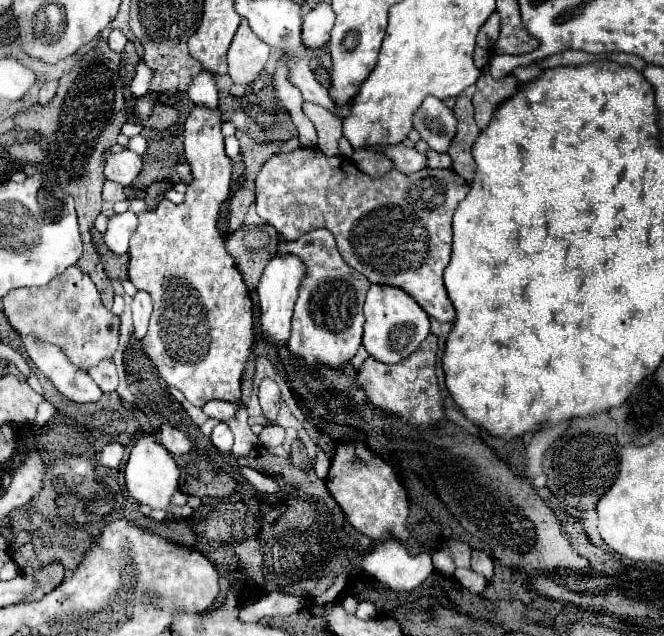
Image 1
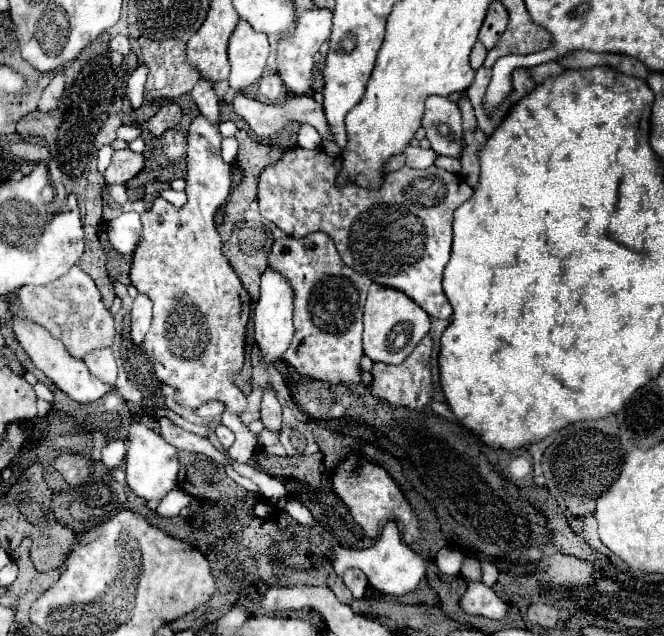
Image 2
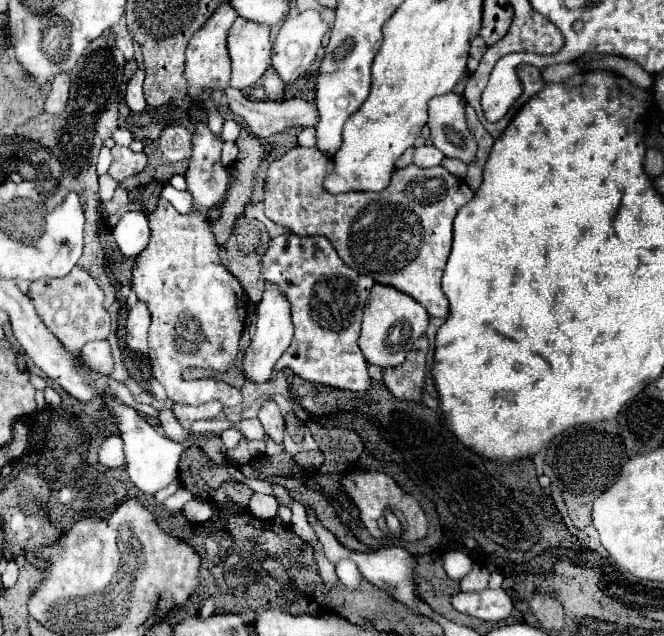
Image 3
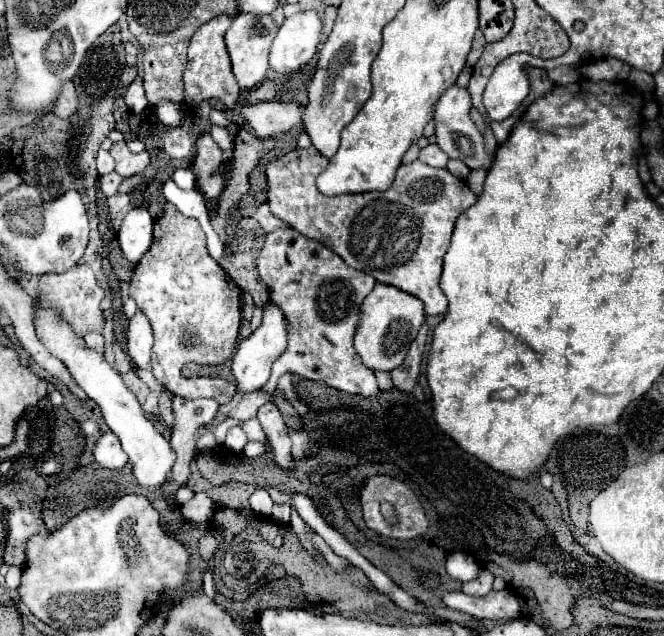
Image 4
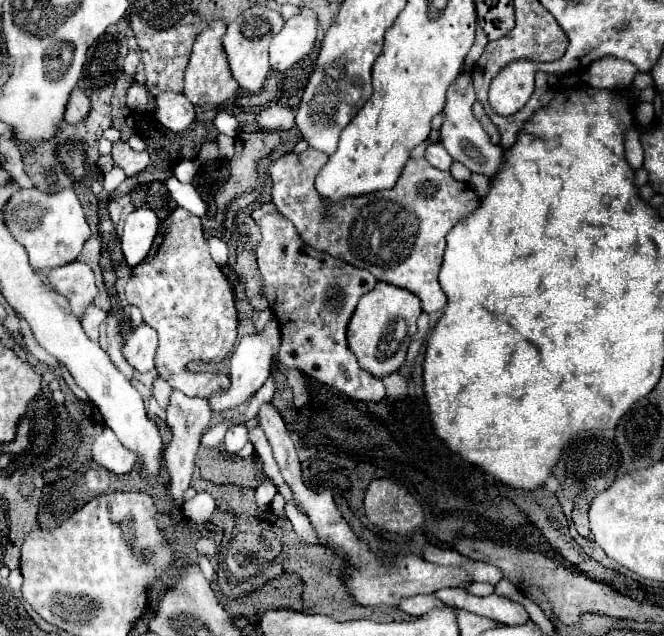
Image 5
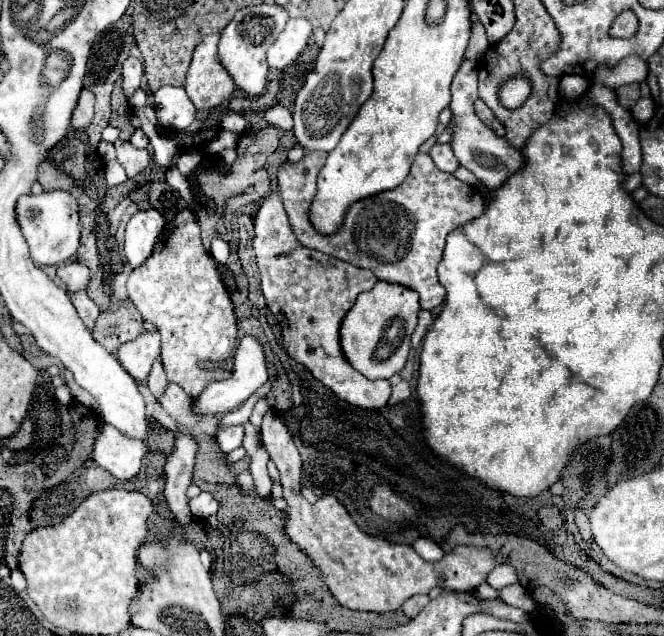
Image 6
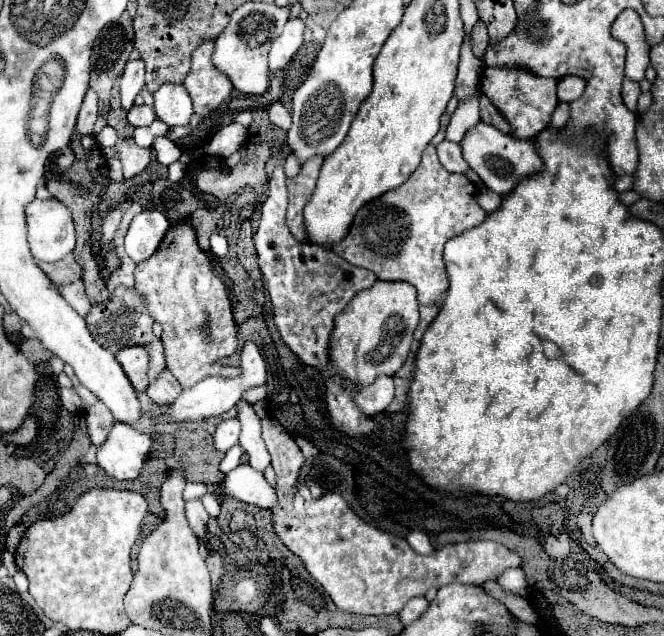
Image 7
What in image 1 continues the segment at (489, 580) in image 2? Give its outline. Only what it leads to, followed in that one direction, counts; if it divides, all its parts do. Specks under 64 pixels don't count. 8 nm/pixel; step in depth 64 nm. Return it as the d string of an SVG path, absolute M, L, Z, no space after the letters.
M472 550L472 570L476 570L478 574L486 576L486 580L492 578L494 574L494 568L492 568L492 560L486 552L480 552L480 550Z

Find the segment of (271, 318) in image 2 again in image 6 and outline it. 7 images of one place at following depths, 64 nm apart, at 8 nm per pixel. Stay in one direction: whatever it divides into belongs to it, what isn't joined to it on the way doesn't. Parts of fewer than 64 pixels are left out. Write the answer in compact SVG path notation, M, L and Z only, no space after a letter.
M244 336L236 348L234 368L230 380L212 382L200 396L196 396L196 408L202 414L226 414L242 406L264 382L268 380L268 366L266 366L266 352L264 346L254 336Z

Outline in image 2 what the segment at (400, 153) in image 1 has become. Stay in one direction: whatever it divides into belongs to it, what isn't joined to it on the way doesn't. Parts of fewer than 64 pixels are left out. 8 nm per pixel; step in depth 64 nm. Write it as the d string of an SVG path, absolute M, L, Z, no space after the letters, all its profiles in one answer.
M406 146L402 150L402 154L406 156L406 166L408 168L428 168L432 166L434 158L436 158L436 152L434 150L422 150L420 146Z

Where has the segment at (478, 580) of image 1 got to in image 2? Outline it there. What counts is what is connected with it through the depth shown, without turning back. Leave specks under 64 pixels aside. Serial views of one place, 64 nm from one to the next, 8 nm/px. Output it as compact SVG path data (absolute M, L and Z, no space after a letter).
M468 582L468 590L460 604L468 614L480 614L494 620L504 618L506 614L506 602L502 602L496 592L482 582Z

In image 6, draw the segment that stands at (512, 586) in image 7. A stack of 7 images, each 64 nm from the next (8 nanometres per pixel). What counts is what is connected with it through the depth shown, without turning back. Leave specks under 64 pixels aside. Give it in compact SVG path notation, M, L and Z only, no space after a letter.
M496 566L496 570L492 570L486 578L486 582L494 588L504 588L512 582L516 582L516 572L512 566Z

